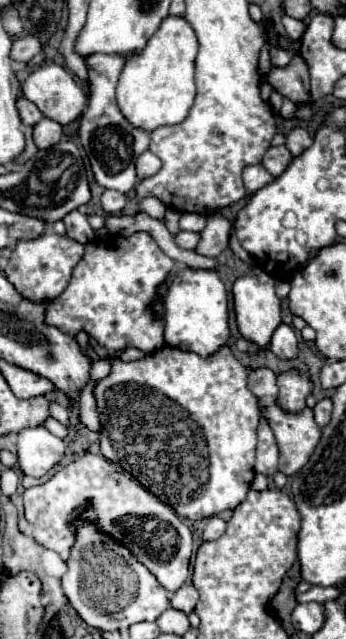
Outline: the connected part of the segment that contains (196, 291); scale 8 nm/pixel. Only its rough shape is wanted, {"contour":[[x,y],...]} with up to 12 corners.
{"contour":[[178,270],[164,340],[202,358],[230,338],[216,270]]}

